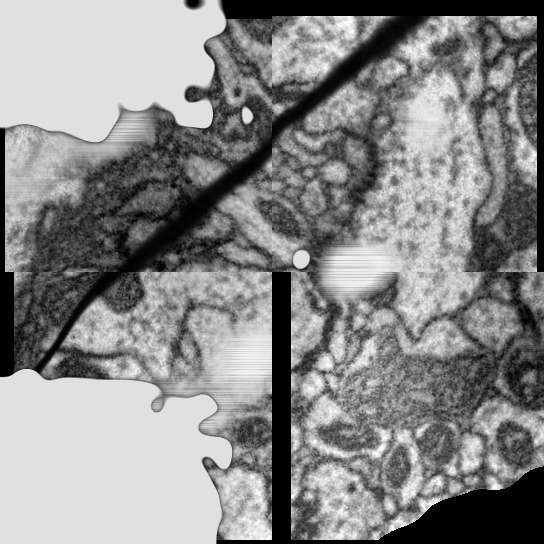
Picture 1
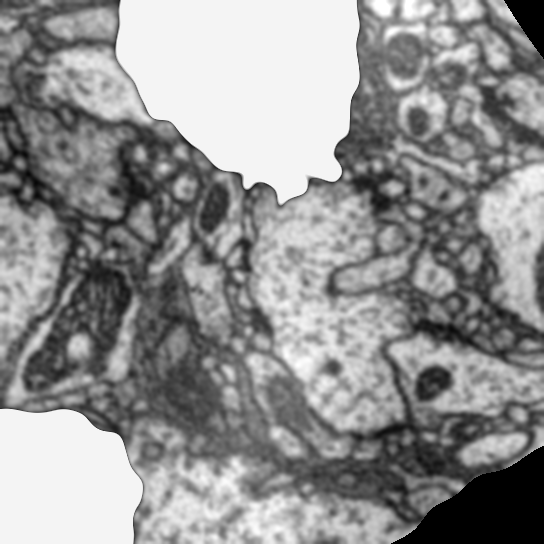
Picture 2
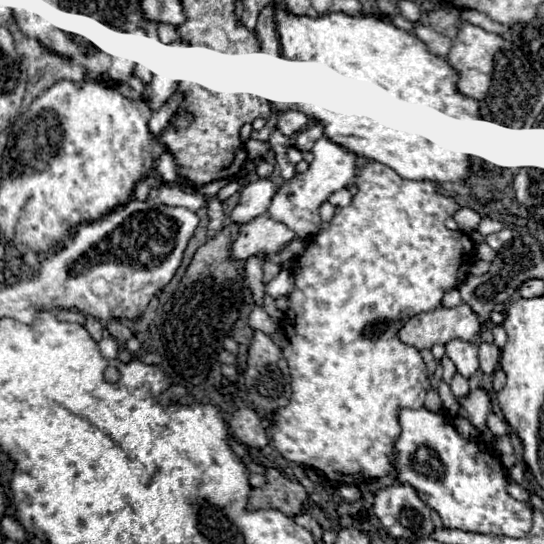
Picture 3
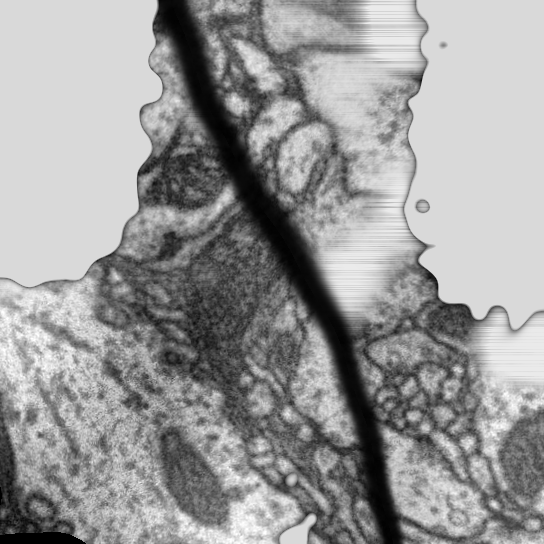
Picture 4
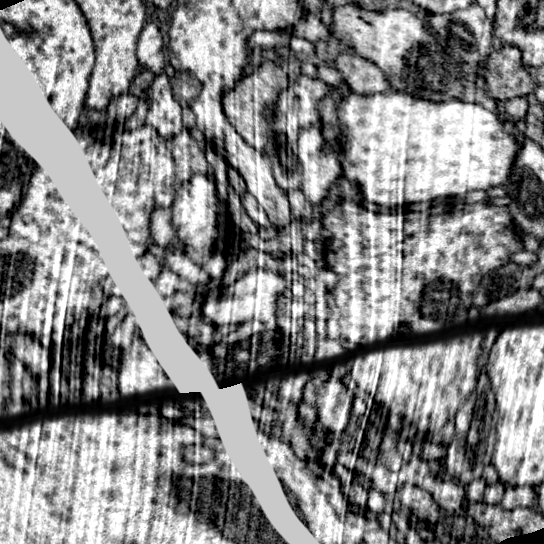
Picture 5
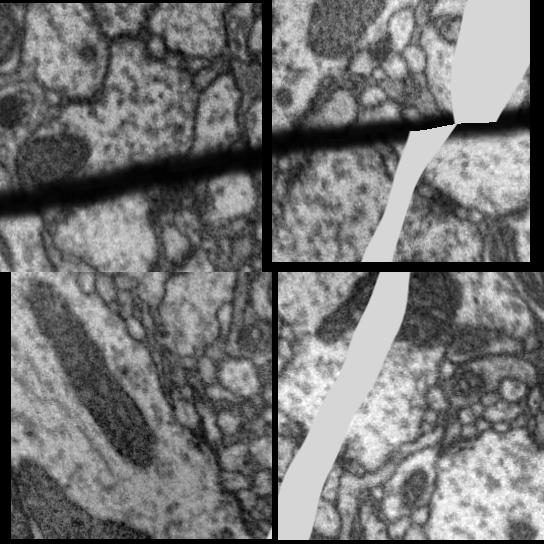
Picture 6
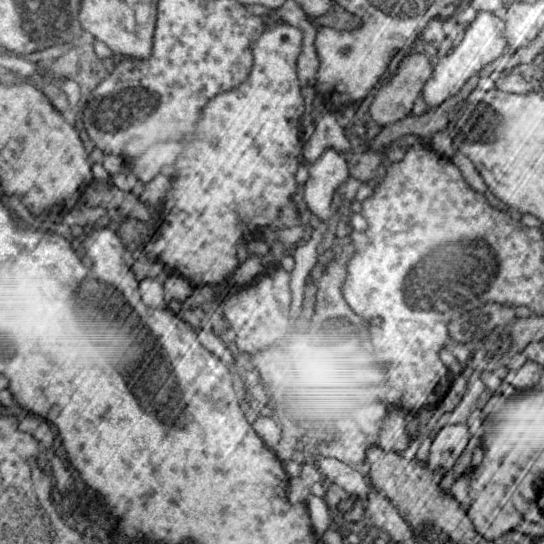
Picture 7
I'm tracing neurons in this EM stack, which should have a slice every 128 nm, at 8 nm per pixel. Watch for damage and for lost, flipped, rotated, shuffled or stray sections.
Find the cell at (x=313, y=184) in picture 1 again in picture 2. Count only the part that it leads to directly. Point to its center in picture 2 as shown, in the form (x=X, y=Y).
(x=186, y=185)

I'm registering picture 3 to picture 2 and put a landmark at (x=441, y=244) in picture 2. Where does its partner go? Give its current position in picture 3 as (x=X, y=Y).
(x=470, y=325)

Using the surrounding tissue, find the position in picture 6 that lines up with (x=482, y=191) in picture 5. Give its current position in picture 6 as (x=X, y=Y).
(x=462, y=206)

